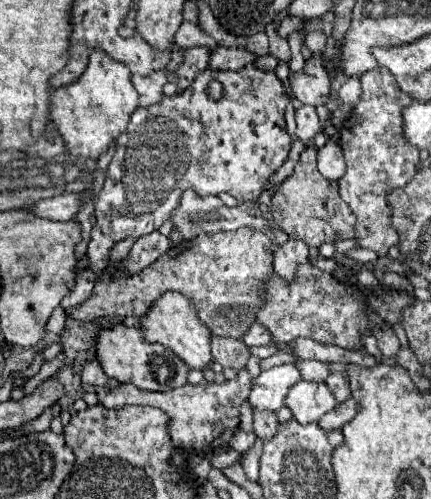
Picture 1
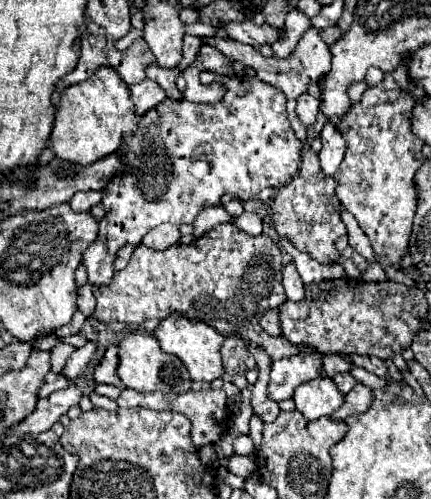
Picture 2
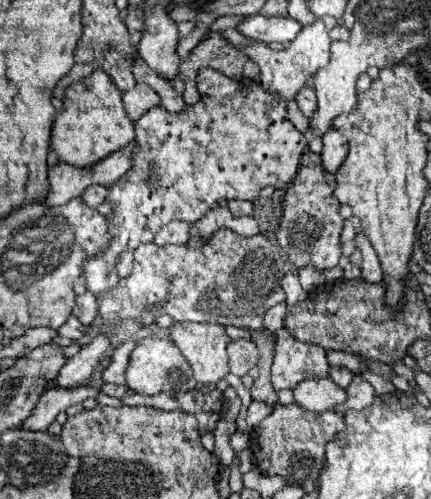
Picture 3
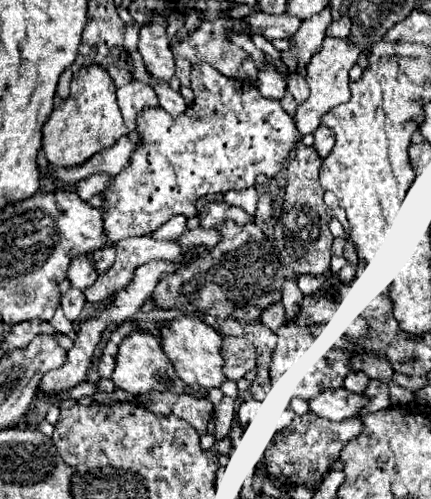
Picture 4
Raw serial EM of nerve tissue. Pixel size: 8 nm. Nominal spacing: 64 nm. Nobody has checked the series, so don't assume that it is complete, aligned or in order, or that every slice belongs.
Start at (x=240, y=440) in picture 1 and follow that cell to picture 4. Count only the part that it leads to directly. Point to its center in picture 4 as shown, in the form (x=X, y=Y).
(x=150, y=486)

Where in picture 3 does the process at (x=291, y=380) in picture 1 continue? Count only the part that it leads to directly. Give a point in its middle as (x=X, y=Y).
(x=294, y=362)

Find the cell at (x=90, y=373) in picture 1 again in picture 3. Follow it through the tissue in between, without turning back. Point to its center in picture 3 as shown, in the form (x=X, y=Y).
(x=114, y=375)

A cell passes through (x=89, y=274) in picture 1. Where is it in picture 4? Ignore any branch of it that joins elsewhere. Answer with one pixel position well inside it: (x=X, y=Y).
(x=73, y=301)

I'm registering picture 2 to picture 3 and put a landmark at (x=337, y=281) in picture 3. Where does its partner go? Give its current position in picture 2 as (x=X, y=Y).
(x=339, y=281)

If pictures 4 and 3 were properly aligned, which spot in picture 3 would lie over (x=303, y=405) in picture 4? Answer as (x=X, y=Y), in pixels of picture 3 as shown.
(x=291, y=393)

